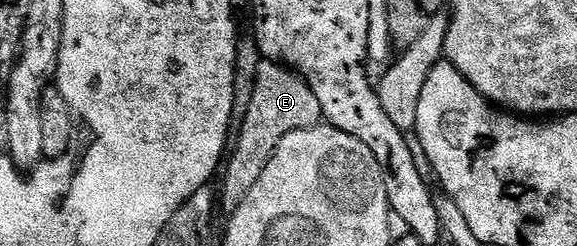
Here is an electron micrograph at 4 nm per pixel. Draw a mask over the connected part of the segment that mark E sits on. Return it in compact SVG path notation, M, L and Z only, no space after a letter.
M262 59L255 78L255 95L251 98L251 106L247 106L247 118L243 118L243 130L239 130L239 138L232 141L223 168L225 185L221 192L219 188L220 207L226 208L229 214L236 211L243 198L251 194L251 186L259 182L259 174L267 170L267 162L271 162L279 142L283 142L287 134L295 134L295 130L318 127L322 120L319 98L311 94L311 86L307 86L305 79L283 64Z

